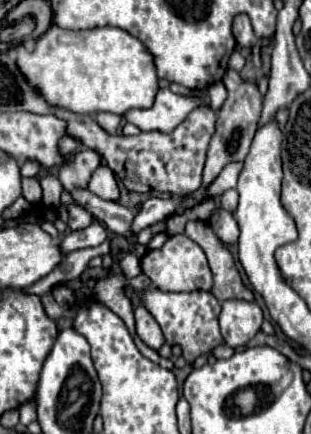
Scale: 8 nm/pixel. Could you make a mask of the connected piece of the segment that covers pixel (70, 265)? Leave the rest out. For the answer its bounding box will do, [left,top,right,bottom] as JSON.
[27,238,113,296]

